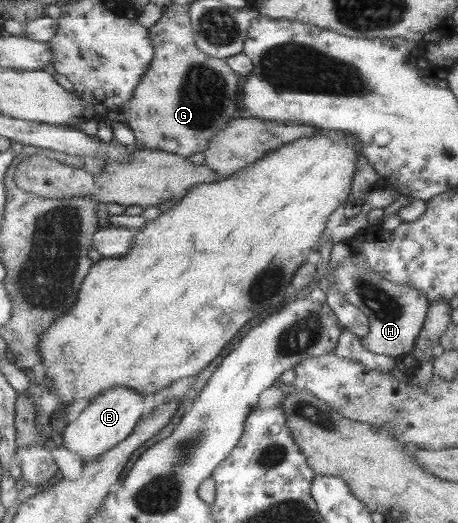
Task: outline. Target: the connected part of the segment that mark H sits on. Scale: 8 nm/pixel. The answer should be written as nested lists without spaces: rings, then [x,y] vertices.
[[[350,258],[341,261],[341,265],[335,265],[333,276],[337,288],[345,294],[345,298],[369,317],[369,334],[363,337],[365,348],[390,357],[413,351],[431,308],[427,294],[417,287],[385,279],[379,273],[371,271],[365,263],[355,263]]]

